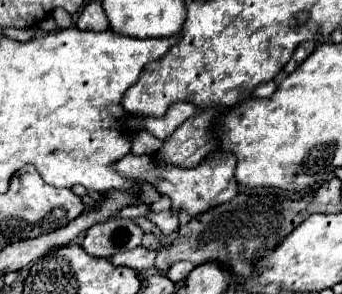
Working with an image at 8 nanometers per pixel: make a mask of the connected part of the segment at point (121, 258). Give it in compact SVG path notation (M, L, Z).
M135 247L131 251L113 255L111 261L115 265L125 265L125 267L131 267L137 271L149 271L149 269L155 271L155 257L157 257L157 251L151 251L145 247Z

